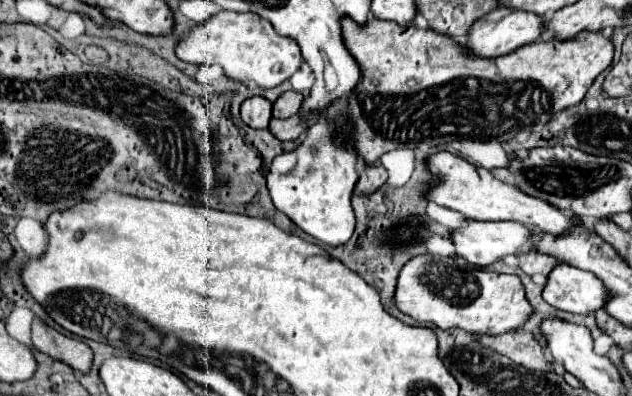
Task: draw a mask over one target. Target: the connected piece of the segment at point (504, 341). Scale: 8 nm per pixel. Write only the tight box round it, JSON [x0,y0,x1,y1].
[477,329,547,369]

